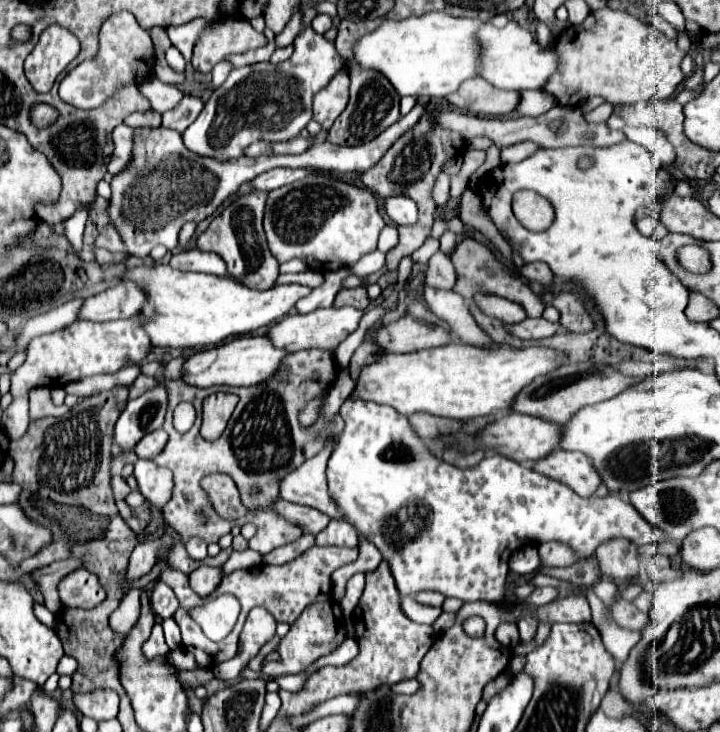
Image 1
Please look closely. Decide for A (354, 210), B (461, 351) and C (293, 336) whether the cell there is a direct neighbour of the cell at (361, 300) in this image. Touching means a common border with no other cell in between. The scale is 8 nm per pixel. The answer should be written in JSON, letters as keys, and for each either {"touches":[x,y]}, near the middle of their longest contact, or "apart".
{"A":"apart","B":"apart","C":{"touches":[350,306]}}

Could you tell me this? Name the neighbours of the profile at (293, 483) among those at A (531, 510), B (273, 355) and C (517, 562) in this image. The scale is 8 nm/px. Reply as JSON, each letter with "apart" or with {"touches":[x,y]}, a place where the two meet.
{"A":{"touches":[326,482]},"B":"apart","C":"apart"}

